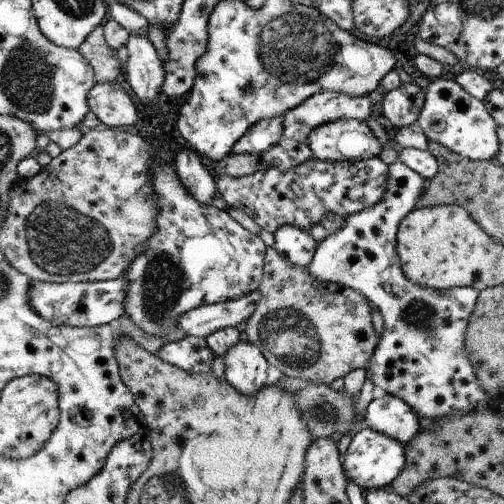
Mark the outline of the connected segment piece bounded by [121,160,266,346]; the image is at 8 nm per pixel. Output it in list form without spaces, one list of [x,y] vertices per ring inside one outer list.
[[[154,162],[152,190],[159,208],[157,232],[148,238],[146,250],[131,263],[121,277],[128,280],[124,315],[131,318],[150,341],[159,346],[174,338],[177,333],[176,320],[180,320],[180,316],[184,316],[186,312],[200,308],[202,304],[220,304],[257,291],[263,282],[266,246],[257,234],[244,230],[236,220],[232,220],[226,214],[226,208],[212,204],[204,206],[194,196],[190,196],[188,188],[184,188],[184,184],[180,182],[173,162]]]

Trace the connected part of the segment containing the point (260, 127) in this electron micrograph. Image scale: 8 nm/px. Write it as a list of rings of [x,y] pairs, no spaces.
[[[274,116],[270,120],[260,120],[232,148],[231,154],[257,154],[266,152],[282,136],[283,116]]]

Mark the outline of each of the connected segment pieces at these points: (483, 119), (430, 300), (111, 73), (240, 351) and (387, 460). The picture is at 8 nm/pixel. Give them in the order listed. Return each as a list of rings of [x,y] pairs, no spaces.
[[[451,75],[443,78],[438,77],[435,80],[431,80],[428,84],[425,90],[425,101],[423,102],[423,107],[417,121],[418,126],[422,128],[424,134],[427,136],[428,141],[442,144],[448,150],[452,150],[452,152],[458,153],[464,158],[469,158],[473,161],[494,161],[496,154],[500,152],[499,129],[494,117],[487,111],[483,101],[468,94]]]
[[[404,162],[388,165],[388,192],[384,200],[362,212],[348,216],[334,234],[317,246],[308,272],[322,282],[335,282],[356,289],[382,314],[384,330],[366,376],[374,386],[411,405],[421,424],[428,418],[464,418],[486,412],[488,392],[479,377],[474,378],[472,356],[468,356],[467,328],[478,302],[479,292],[472,286],[452,290],[432,290],[416,286],[404,276],[396,250],[399,224],[415,209],[424,190],[423,176]]]
[[[96,28],[88,36],[79,51],[95,69],[95,79],[98,83],[112,83],[123,74],[123,69],[116,56],[117,52],[108,46],[101,28]]]
[[[241,340],[236,346],[228,348],[223,362],[224,378],[236,389],[236,392],[244,396],[254,396],[264,386],[269,385],[267,357],[256,348],[255,344]]]
[[[364,428],[352,436],[352,440],[344,453],[344,468],[348,470],[348,480],[367,492],[375,488],[390,487],[407,464],[408,449],[390,436],[374,432],[372,428]]]

